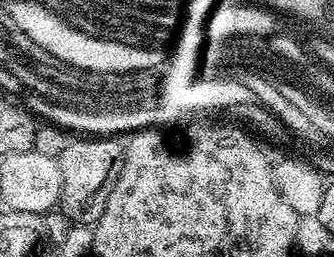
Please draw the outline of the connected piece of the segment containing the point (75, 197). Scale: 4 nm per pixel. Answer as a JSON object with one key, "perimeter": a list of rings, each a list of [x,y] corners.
{"perimeter":[[[70,139],[69,145],[59,157],[63,181],[59,208],[70,222],[74,225],[96,225],[98,218],[103,214],[103,206],[107,206],[107,198],[111,198],[111,190],[115,190],[115,182],[121,173],[124,157],[125,150],[120,139]]]}

